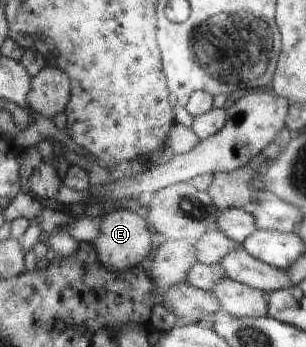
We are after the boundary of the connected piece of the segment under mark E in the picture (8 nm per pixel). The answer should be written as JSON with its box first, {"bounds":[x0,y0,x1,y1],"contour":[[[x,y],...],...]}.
{"bounds":[94,206,151,272],"contour":[[[123,206],[106,211],[104,216],[99,216],[99,219],[101,223],[99,223],[99,233],[95,239],[94,249],[105,267],[114,272],[121,272],[121,269],[133,267],[145,255],[149,255],[151,251],[149,231],[137,213]]]}

